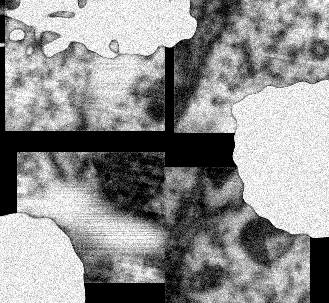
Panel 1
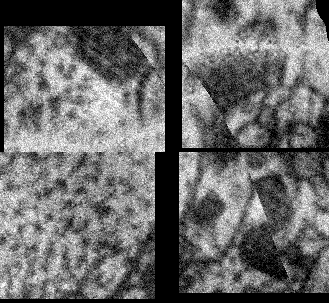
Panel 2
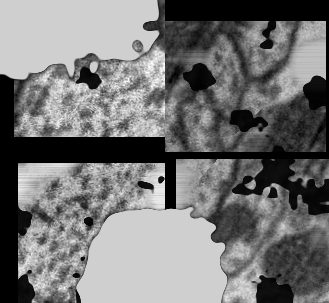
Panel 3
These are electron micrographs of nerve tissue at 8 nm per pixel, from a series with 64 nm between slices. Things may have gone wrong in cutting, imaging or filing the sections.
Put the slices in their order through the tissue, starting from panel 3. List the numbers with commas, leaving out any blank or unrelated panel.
3, 2, 1

